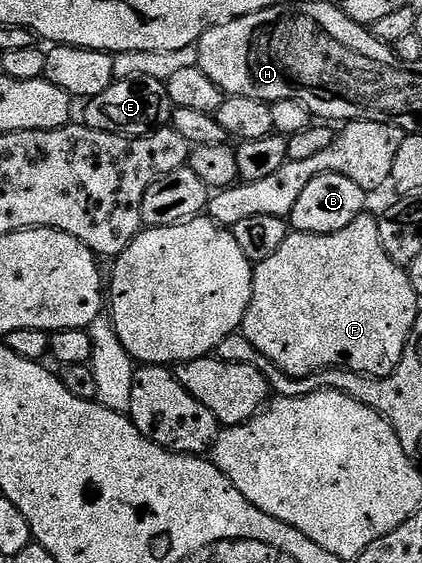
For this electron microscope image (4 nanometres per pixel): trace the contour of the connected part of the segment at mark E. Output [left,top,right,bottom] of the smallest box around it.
[82,77,172,137]

